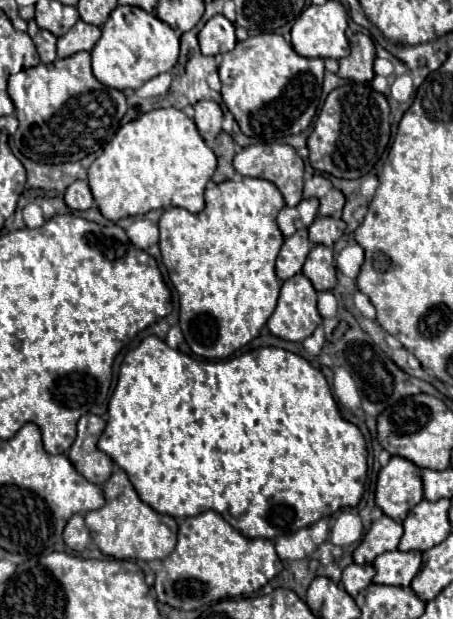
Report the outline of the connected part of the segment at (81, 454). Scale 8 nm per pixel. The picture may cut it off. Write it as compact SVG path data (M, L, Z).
M85 414L77 422L77 438L69 450L69 460L75 470L89 482L103 486L111 476L113 462L97 448L97 440L105 428L105 420L95 414Z

